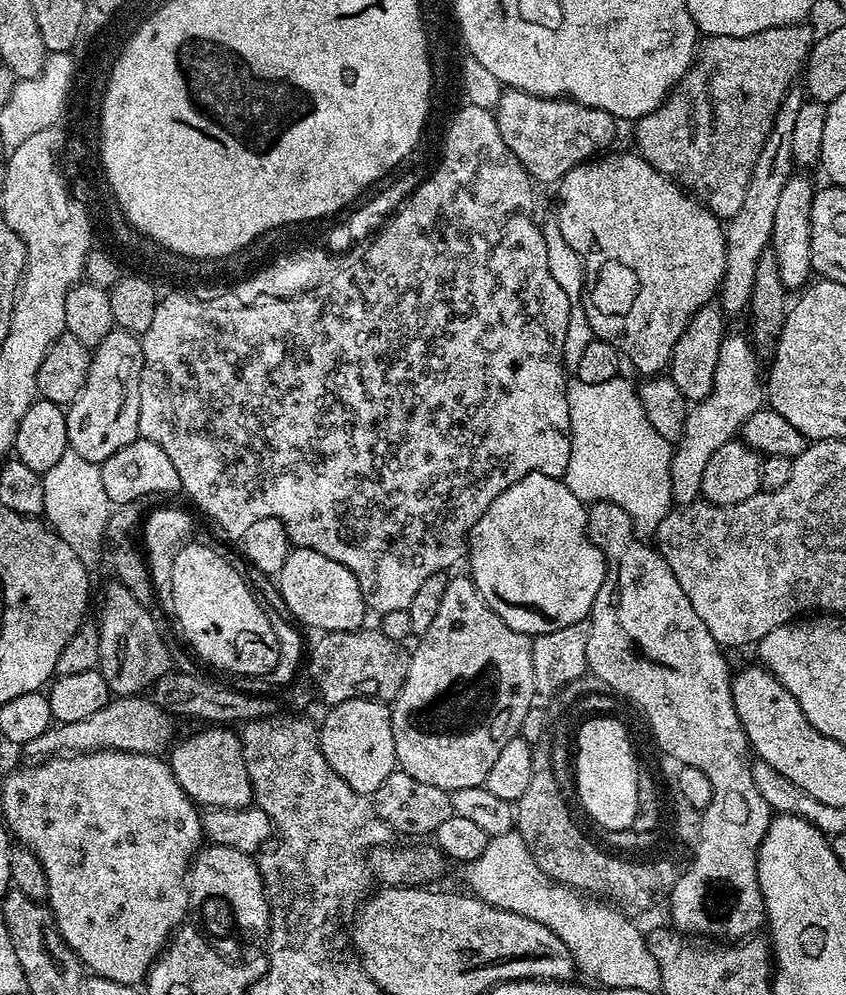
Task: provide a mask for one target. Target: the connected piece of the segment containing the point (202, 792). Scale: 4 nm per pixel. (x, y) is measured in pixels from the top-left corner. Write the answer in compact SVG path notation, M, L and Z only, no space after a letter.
M228 726L201 728L204 728L201 732L192 732L185 740L177 739L171 745L170 763L174 778L178 778L178 786L182 786L182 790L186 790L189 798L200 806L249 807L254 797L244 754L240 751L239 735Z

